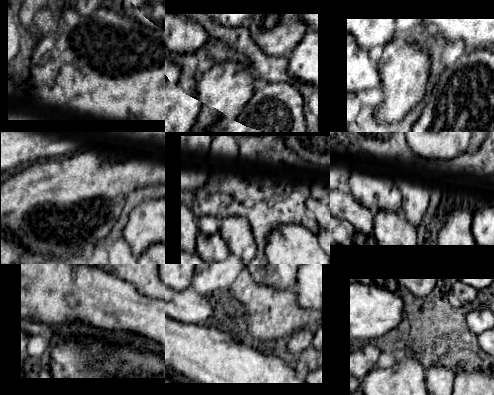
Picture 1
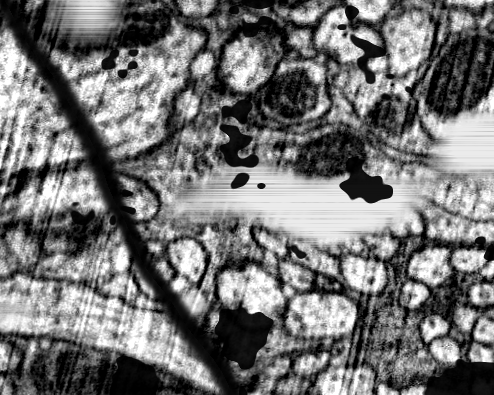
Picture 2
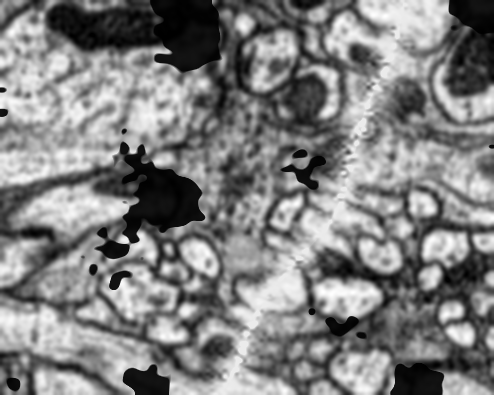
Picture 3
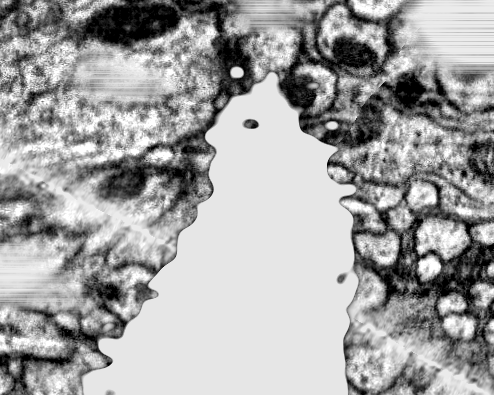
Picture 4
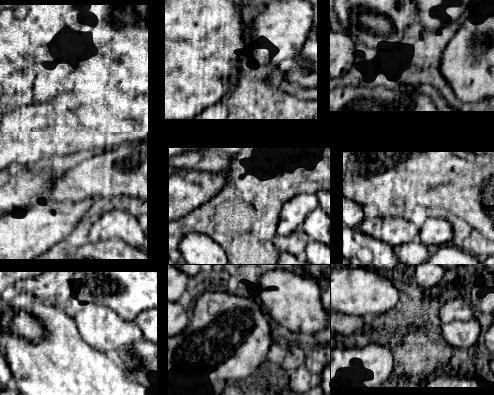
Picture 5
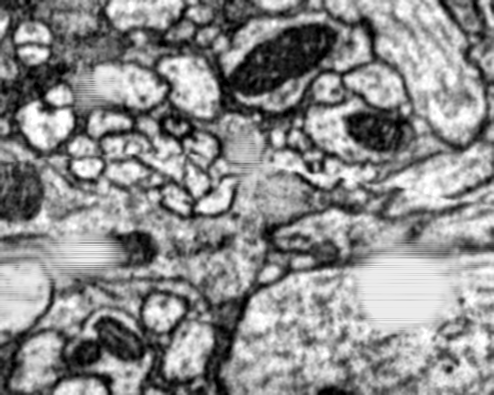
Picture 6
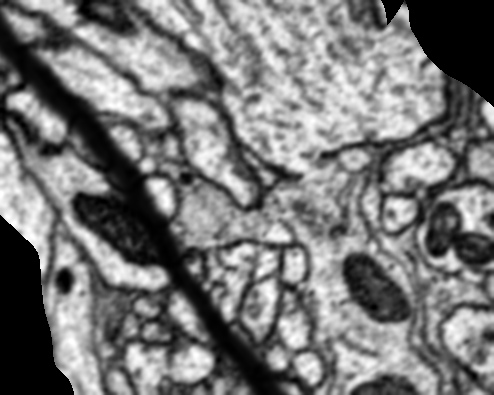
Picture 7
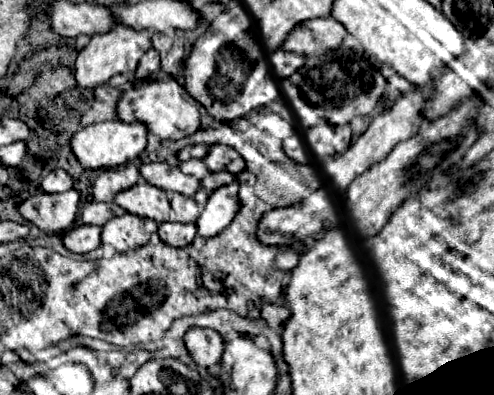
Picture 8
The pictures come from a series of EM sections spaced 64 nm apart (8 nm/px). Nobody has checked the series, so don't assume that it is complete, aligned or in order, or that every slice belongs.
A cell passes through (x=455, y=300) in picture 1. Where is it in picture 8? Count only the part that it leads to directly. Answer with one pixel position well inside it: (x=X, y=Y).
(x=57, y=180)

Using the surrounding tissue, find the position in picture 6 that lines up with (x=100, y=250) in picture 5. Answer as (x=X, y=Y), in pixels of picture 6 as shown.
(x=366, y=153)

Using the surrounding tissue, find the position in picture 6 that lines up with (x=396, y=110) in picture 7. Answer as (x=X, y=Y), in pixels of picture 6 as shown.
(x=240, y=370)

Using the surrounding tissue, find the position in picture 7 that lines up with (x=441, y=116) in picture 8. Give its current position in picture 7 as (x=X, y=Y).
(x=85, y=37)

